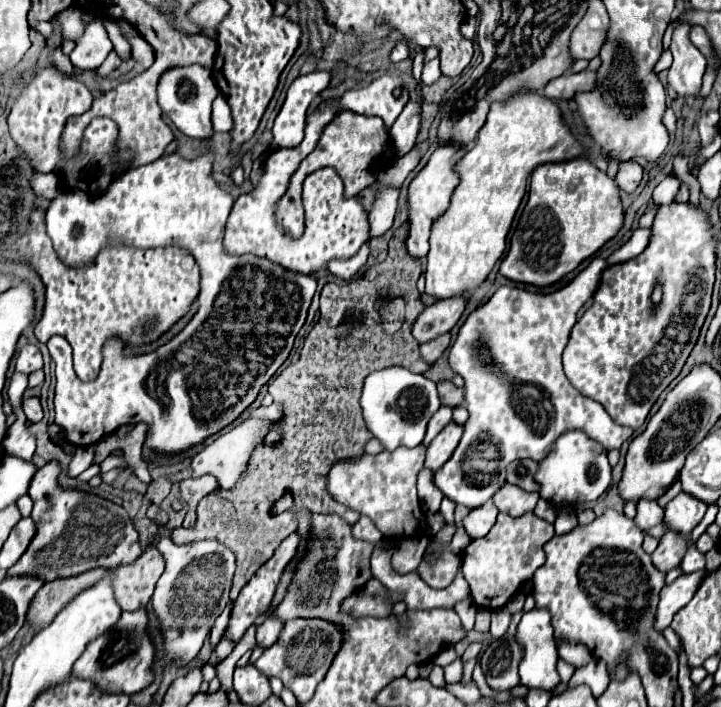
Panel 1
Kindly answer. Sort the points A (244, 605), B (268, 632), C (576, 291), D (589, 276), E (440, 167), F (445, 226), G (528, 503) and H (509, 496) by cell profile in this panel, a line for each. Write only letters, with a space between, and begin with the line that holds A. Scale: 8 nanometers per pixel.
A
B
C D
E
F
G H

